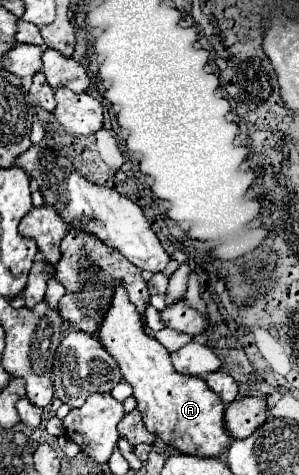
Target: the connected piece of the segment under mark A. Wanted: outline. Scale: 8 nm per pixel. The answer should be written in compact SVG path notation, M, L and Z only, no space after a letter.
M124 288L116 290L112 308L100 326L102 346L114 356L122 376L130 382L138 410L144 416L146 428L178 454L200 458L220 458L234 438L226 430L226 404L198 376L184 376L172 368L168 350L142 328L142 318L136 306L128 300Z

